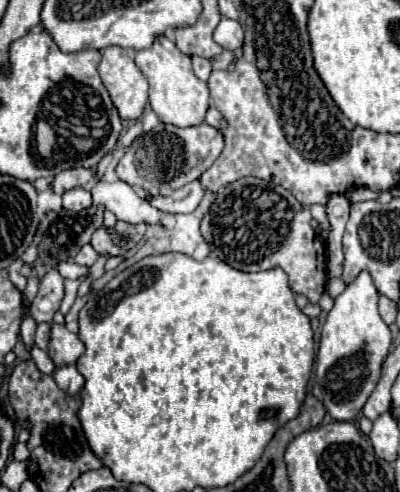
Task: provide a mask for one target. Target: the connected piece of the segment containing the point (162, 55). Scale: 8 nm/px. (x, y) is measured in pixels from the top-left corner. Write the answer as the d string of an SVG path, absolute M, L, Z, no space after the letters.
M158 35L152 47L134 53L134 63L150 83L150 105L164 123L176 127L192 127L204 121L206 109L210 105L208 85L194 75L192 59L180 53L174 41L170 41L166 35Z

